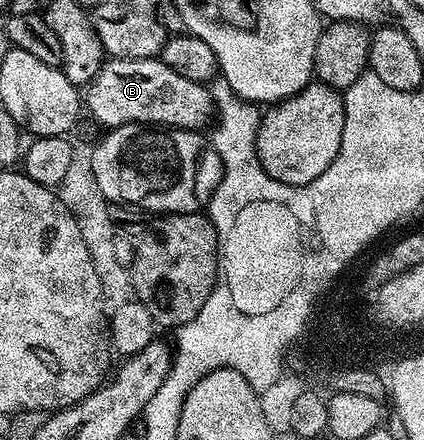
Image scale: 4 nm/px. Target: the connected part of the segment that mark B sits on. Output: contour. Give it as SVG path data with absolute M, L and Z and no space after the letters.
M108 58L85 88L85 111L103 129L126 123L149 123L193 131L203 129L203 126L206 128L212 122L215 102L211 100L211 92L204 84L189 81L189 77L181 77L181 73L173 73L173 69L169 69L162 58Z

